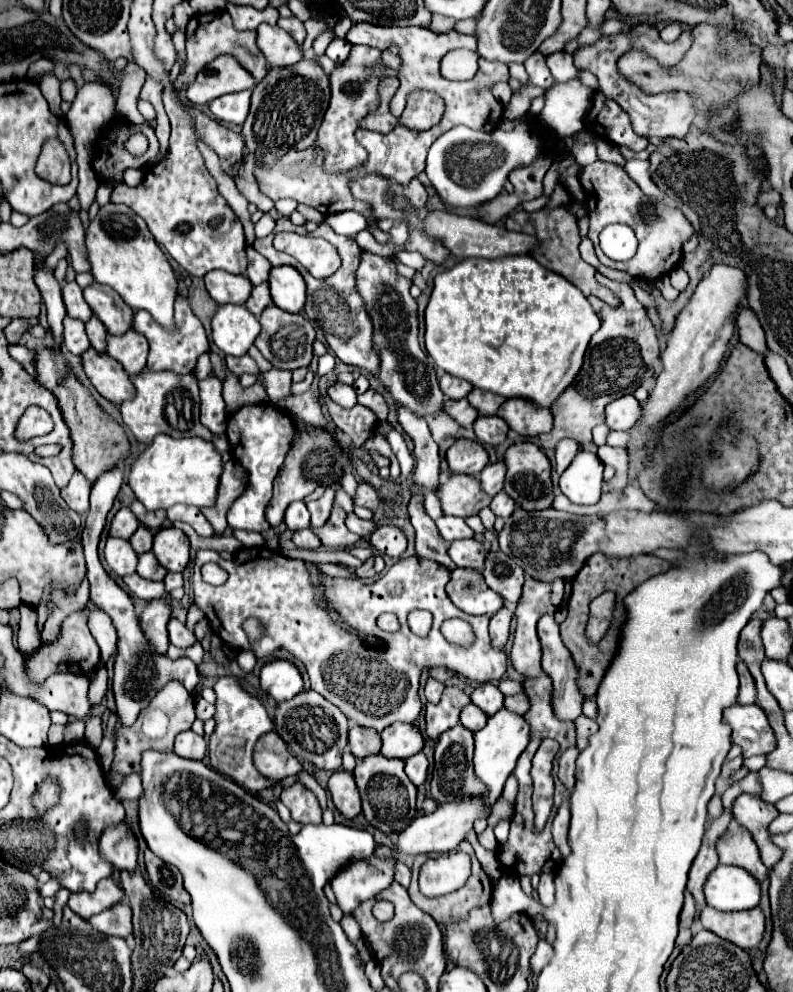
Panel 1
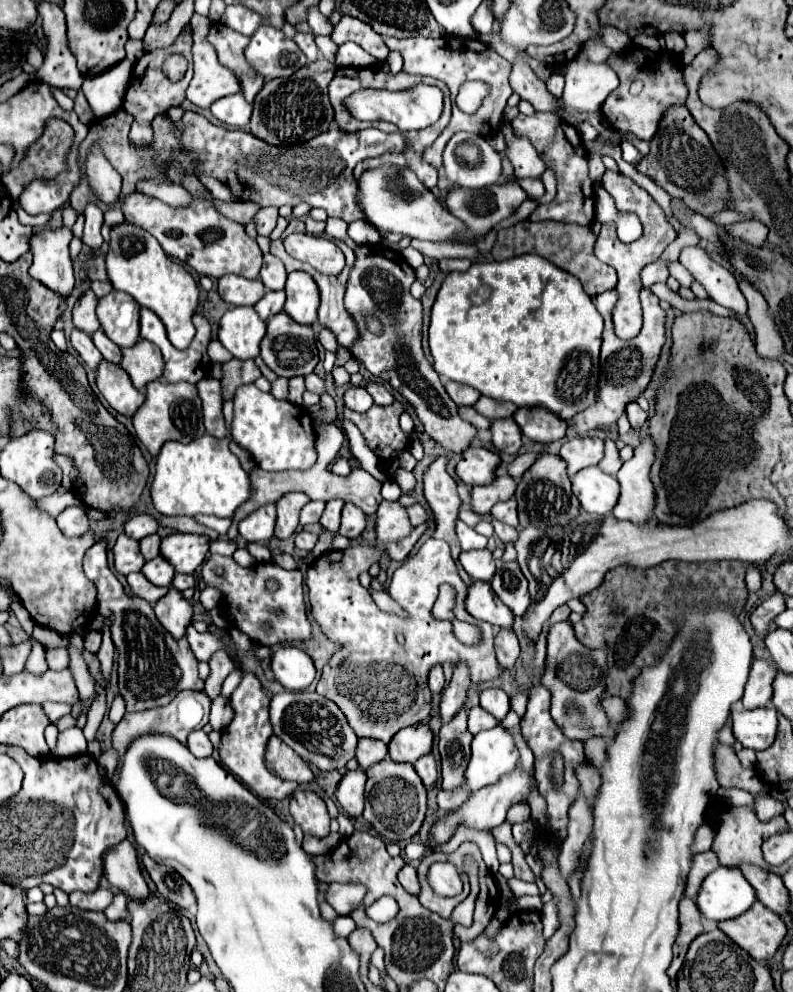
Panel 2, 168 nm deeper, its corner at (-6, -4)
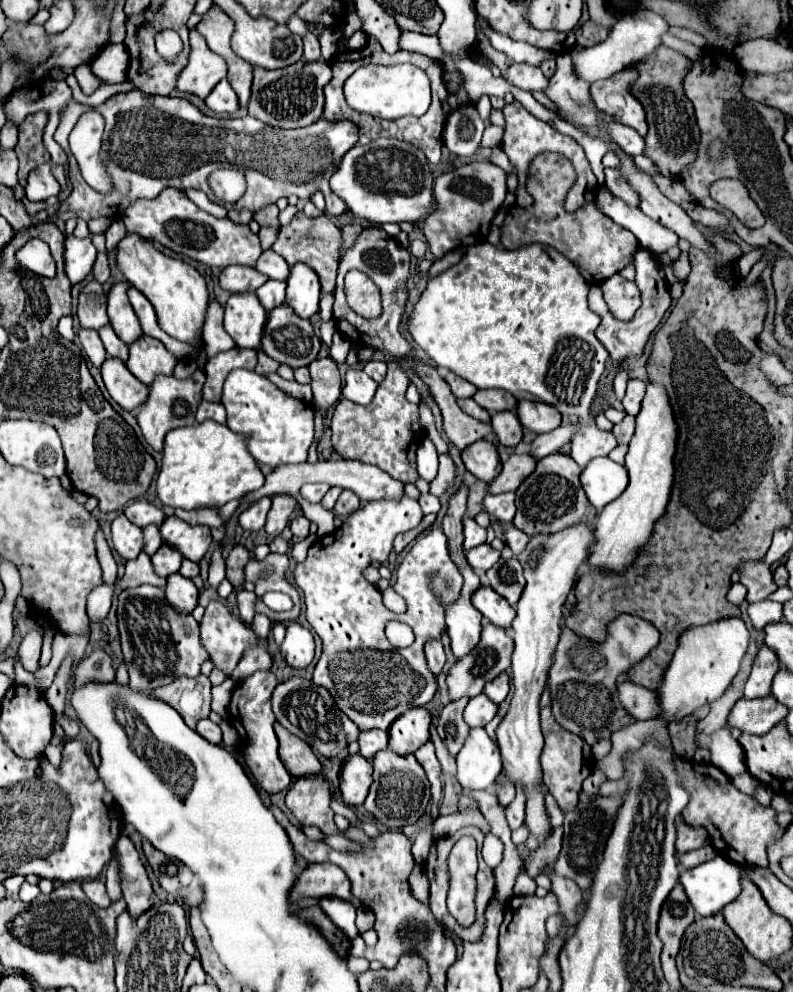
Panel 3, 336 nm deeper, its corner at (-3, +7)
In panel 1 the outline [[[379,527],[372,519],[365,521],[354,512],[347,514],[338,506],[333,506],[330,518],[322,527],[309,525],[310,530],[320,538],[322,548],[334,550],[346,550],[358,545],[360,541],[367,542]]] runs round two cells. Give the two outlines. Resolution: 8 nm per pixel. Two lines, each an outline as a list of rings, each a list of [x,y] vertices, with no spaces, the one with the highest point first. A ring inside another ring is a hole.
[[[333,506],[330,518],[322,527],[314,528],[311,524],[309,528],[320,538],[322,548],[346,550],[358,545],[361,541],[359,535],[355,535],[348,529],[346,519],[347,512],[342,507]]]
[[[354,512],[347,514],[346,526],[352,533],[359,535],[362,542],[367,542],[372,536],[372,533],[380,527],[372,519],[365,521],[357,517]]]

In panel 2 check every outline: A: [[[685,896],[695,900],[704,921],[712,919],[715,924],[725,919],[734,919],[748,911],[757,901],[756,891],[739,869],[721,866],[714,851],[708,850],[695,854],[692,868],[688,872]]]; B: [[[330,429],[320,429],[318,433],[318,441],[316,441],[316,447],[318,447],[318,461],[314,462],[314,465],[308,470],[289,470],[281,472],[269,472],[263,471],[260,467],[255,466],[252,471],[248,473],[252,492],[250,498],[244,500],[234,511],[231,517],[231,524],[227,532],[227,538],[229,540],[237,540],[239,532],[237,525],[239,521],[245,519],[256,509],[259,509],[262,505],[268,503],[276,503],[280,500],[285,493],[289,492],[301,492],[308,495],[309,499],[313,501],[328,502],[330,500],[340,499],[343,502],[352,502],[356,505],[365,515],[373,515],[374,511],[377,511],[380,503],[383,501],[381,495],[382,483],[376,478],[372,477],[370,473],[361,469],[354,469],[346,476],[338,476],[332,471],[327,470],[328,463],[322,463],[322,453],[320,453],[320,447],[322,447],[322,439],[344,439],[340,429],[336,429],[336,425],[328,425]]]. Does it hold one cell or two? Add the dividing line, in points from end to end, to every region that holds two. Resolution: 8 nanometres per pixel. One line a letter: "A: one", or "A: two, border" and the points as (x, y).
A: two, border (721, 866), (716, 868), (702, 882), (695, 899)
B: one

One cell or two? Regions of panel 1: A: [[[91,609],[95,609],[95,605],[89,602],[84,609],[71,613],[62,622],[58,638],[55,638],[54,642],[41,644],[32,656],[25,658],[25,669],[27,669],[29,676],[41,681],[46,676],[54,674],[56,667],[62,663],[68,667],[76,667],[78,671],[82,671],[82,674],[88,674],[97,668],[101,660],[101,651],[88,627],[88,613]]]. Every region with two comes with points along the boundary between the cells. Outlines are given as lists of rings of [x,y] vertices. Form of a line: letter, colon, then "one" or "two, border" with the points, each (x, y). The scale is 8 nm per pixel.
A: one

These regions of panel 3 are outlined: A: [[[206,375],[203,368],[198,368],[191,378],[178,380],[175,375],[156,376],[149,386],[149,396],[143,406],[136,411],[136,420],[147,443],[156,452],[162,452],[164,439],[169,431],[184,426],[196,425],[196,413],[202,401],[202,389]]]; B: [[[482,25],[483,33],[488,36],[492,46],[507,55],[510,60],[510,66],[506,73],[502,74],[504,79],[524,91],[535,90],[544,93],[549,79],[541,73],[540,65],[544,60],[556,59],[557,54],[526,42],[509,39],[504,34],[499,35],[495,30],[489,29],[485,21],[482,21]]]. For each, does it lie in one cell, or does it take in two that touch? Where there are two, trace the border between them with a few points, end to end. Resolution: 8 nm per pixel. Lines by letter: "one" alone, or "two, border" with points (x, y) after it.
A: one
B: two, border (510, 63), (523, 62), (539, 67)

